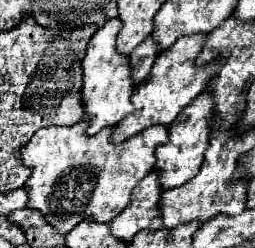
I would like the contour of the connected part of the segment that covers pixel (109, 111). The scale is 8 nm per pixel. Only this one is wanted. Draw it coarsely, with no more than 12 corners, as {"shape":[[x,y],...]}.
{"shape":[[119,16],[93,34],[81,88],[97,134],[135,110]]}

